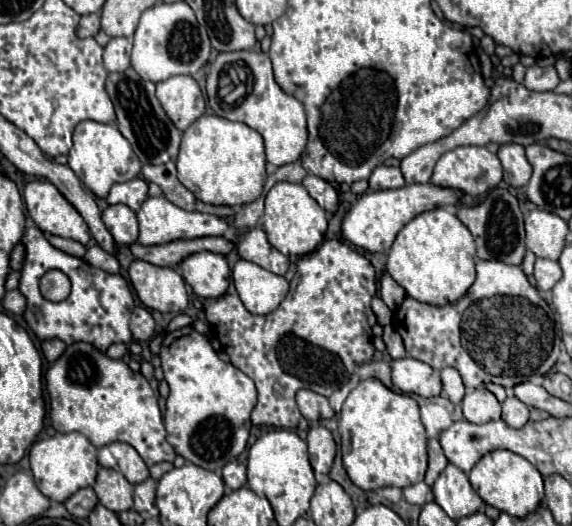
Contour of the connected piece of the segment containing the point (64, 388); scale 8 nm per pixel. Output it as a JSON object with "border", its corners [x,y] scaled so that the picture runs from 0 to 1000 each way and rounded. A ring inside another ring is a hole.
{"border":[[[131,652],[89,694],[79,721],[89,755],[89,808],[103,823],[138,819],[170,854],[201,838],[226,842],[260,888],[306,873],[309,861],[288,835],[271,743],[247,709],[229,705],[212,683],[191,683],[156,652]]]}

